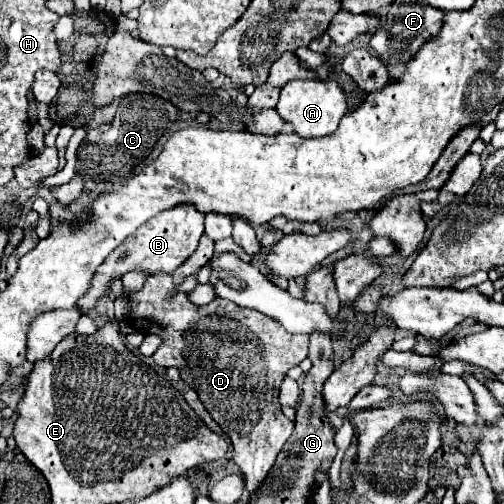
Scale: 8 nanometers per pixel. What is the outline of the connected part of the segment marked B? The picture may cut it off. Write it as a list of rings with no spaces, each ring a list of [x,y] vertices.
[[[192,204],[174,206],[166,212],[160,212],[154,218],[146,220],[132,236],[128,236],[114,252],[110,252],[106,256],[106,260],[100,264],[100,268],[92,276],[88,292],[78,300],[76,308],[80,312],[94,310],[98,300],[112,288],[112,280],[122,278],[126,272],[138,270],[138,272],[144,272],[144,274],[150,274],[150,276],[160,274],[160,272],[164,272],[164,274],[174,272],[196,250],[198,240],[204,234],[202,220],[204,220],[204,214],[198,212]]]

